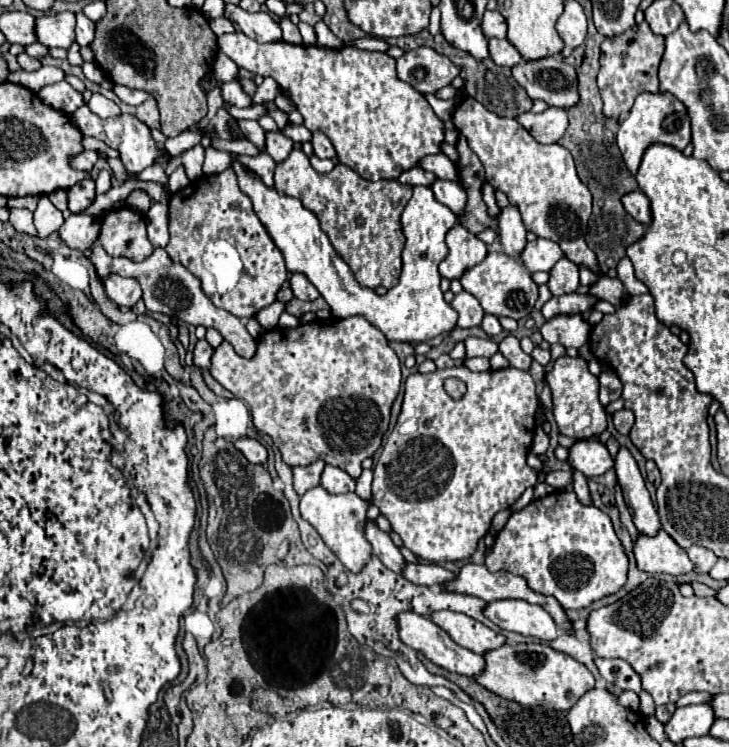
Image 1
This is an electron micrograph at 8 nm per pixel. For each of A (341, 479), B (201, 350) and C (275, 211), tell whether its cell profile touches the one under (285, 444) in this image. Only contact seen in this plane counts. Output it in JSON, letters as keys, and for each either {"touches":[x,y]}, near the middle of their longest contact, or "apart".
{"A":{"touches":[342,469]},"B":{"touches":[211,358]},"C":{"touches":[367,320]}}

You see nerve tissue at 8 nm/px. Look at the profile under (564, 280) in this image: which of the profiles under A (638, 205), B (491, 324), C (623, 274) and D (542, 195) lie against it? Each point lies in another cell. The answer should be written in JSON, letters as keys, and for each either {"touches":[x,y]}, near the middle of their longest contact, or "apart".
{"A":"apart","B":"apart","C":"apart","D":{"touches":[572,261]}}

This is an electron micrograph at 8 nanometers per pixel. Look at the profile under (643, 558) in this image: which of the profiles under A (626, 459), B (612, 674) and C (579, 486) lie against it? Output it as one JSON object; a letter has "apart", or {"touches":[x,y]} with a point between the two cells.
{"A":{"touches":[650,535]},"B":"apart","C":"apart"}

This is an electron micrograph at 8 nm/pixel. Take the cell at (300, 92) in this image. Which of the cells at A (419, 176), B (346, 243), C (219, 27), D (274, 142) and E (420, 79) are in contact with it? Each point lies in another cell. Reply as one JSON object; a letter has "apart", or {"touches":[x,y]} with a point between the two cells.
{"A":{"touches":[407,170]},"B":{"touches":[360,175]},"C":{"touches":[227,32]},"D":"apart","E":{"touches":[406,81]}}

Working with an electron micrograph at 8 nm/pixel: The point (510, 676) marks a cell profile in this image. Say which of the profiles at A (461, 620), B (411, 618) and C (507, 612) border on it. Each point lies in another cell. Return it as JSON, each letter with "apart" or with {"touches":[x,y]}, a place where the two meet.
{"A":{"touches":[494,649]},"B":{"touches":[484,668]},"C":{"touches":[540,640]}}

